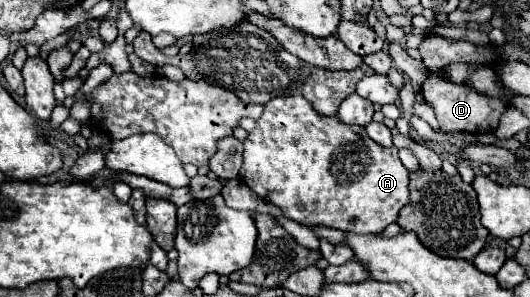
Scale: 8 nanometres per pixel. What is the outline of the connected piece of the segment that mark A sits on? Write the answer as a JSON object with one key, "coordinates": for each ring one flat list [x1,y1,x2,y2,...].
{"coordinates":[[288,95,288,97,276,97,272,101,268,101,264,105,264,113,262,117,256,121,256,127,248,133,248,137,244,139,244,163,242,163,242,169,240,169,240,175,238,175,258,197,274,203,276,207,280,207,284,211,284,215,288,219,294,219,306,227,314,227,314,225,328,225,328,227,334,227,334,229,340,229,340,231,350,231,350,233,382,233,386,225,394,223,398,219,398,211,408,203,408,177,410,177,410,171,402,165,400,157,398,157,398,149,396,147,390,147,390,149,384,149,380,147,378,143,374,143,366,129,360,127,360,125,346,125,342,123,336,115,334,117,324,117,324,115,318,115,310,101,302,95]]}

